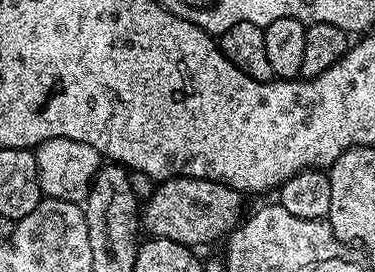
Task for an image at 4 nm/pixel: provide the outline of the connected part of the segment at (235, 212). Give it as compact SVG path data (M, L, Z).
M176 177L161 180L155 187L158 188L151 193L147 203L145 200L140 211L140 223L147 236L184 243L194 249L197 243L210 243L213 239L229 236L244 218L242 192L223 183Z

